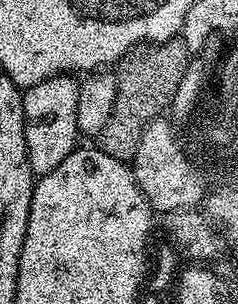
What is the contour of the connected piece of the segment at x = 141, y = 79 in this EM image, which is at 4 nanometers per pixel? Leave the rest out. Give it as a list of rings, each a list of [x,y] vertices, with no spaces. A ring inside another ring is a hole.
[[[178,36],[162,43],[136,45],[117,62],[114,70],[117,103],[113,103],[113,115],[109,115],[109,123],[105,123],[97,138],[97,147],[105,151],[105,155],[113,155],[113,159],[128,163],[135,160],[141,135],[145,135],[145,127],[149,127],[149,123],[153,123],[153,119],[161,116],[170,106],[183,82],[183,76],[187,74],[187,66],[192,57],[182,36]]]

